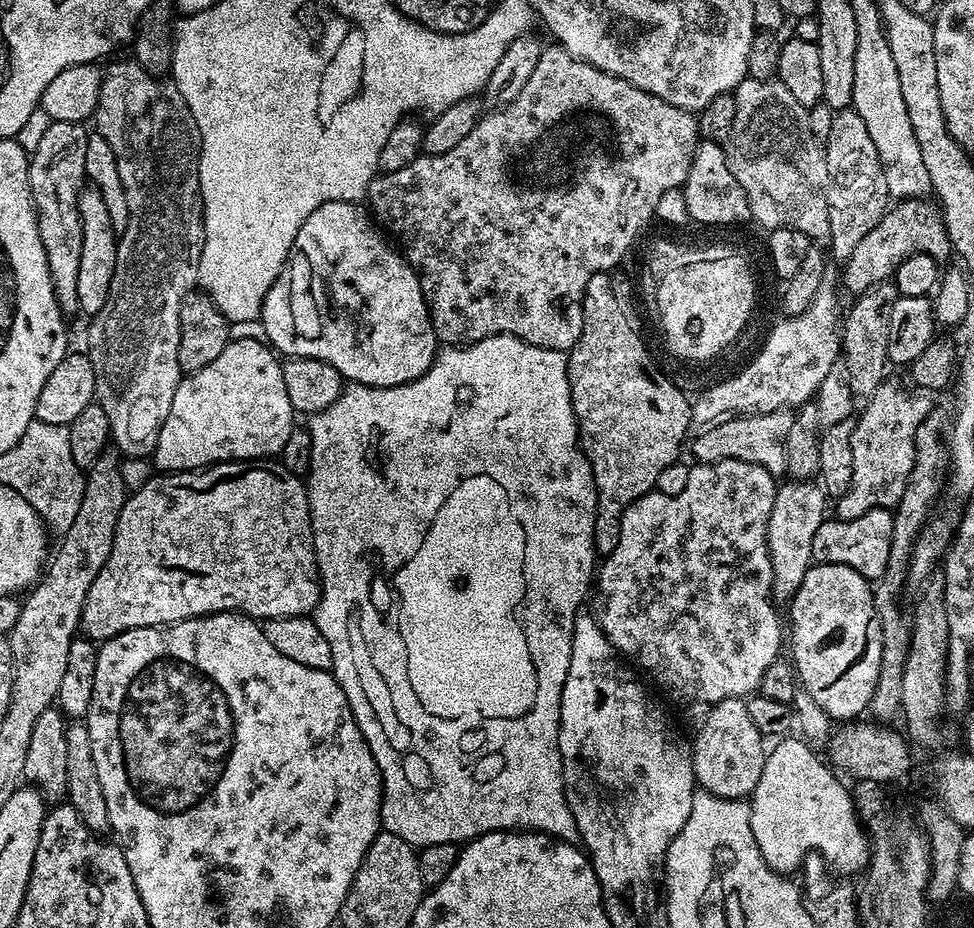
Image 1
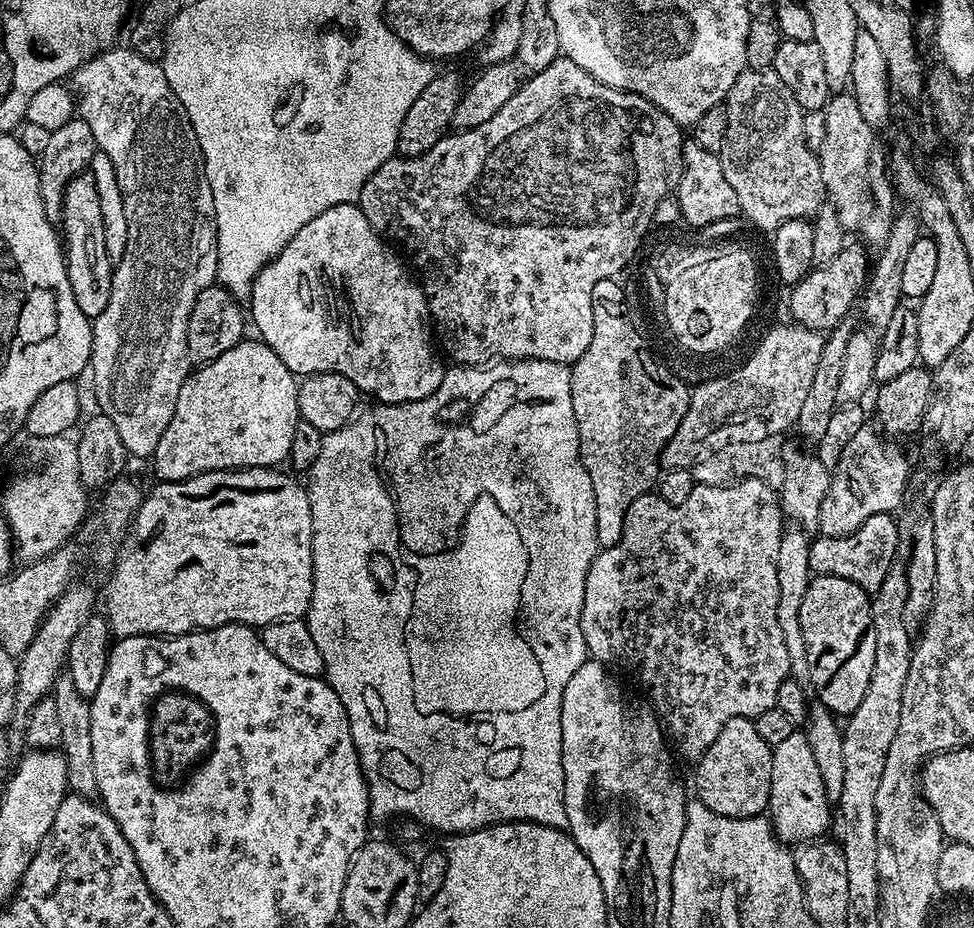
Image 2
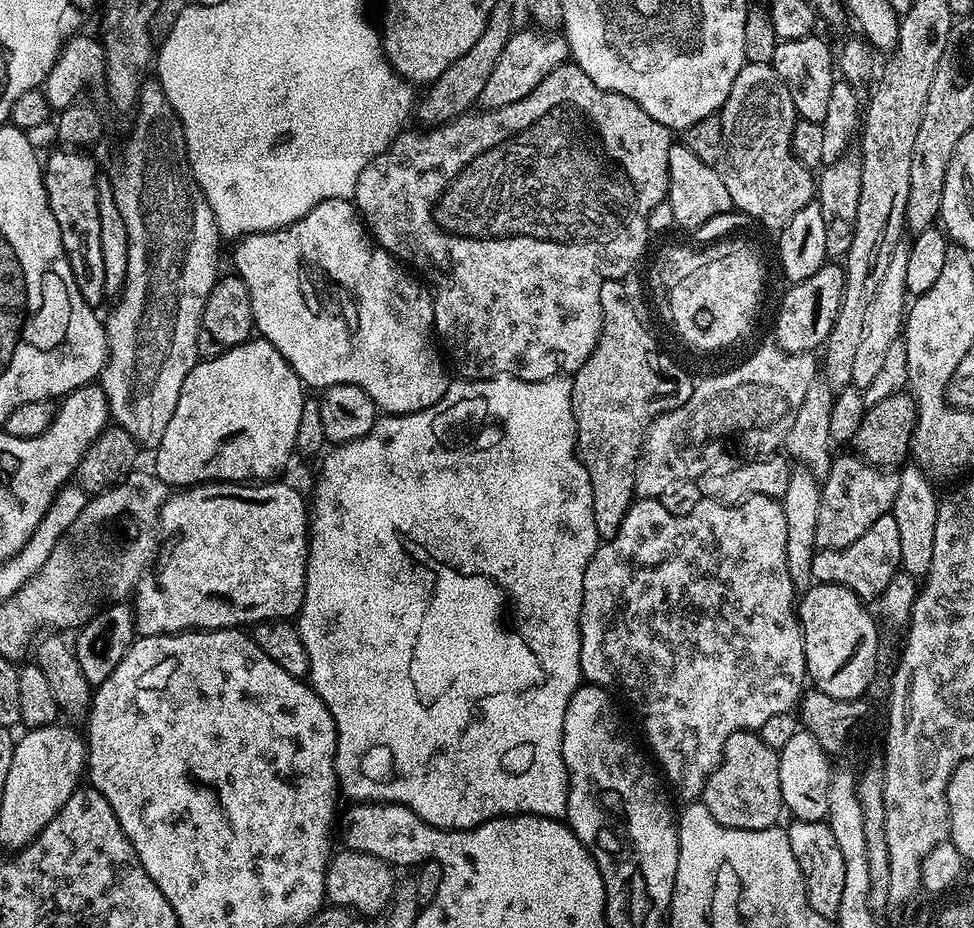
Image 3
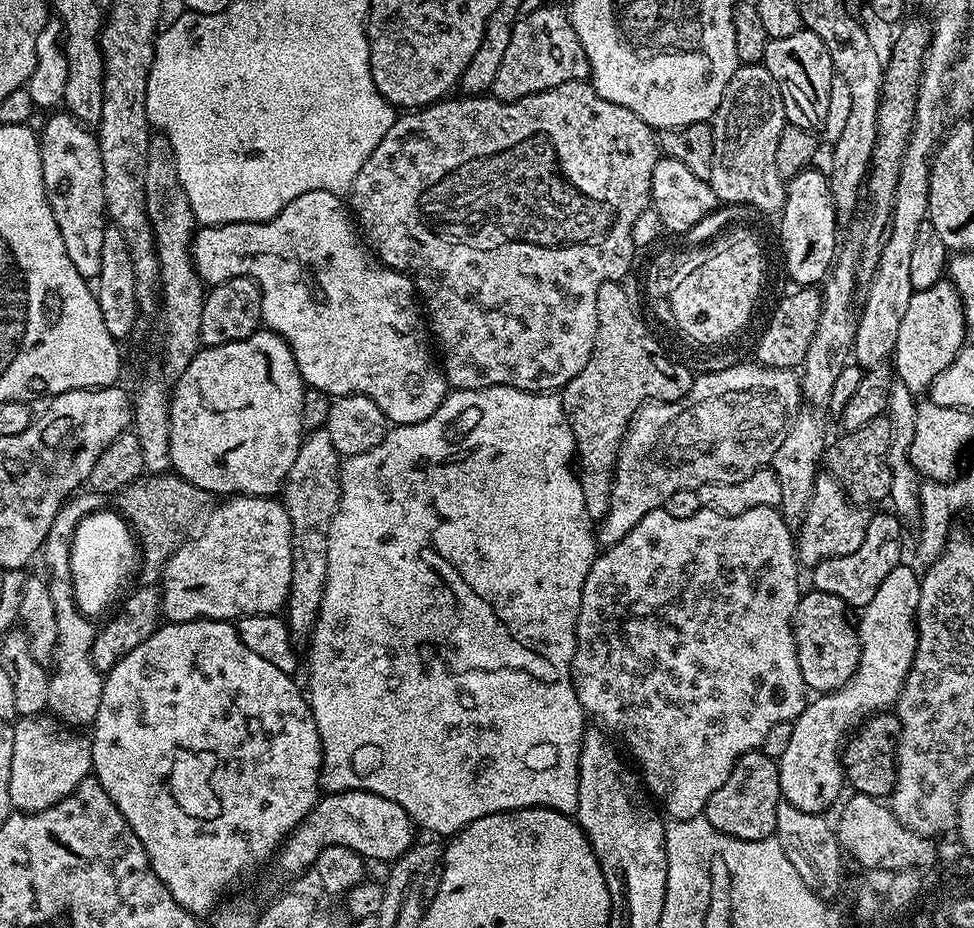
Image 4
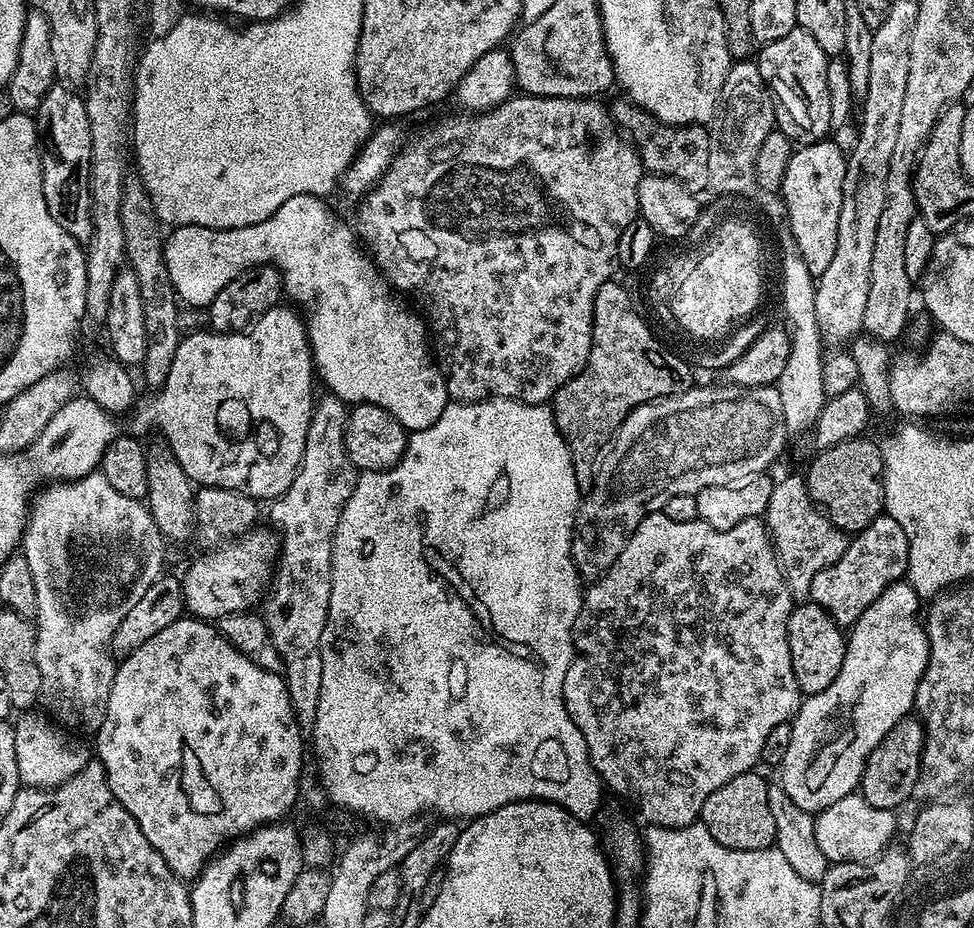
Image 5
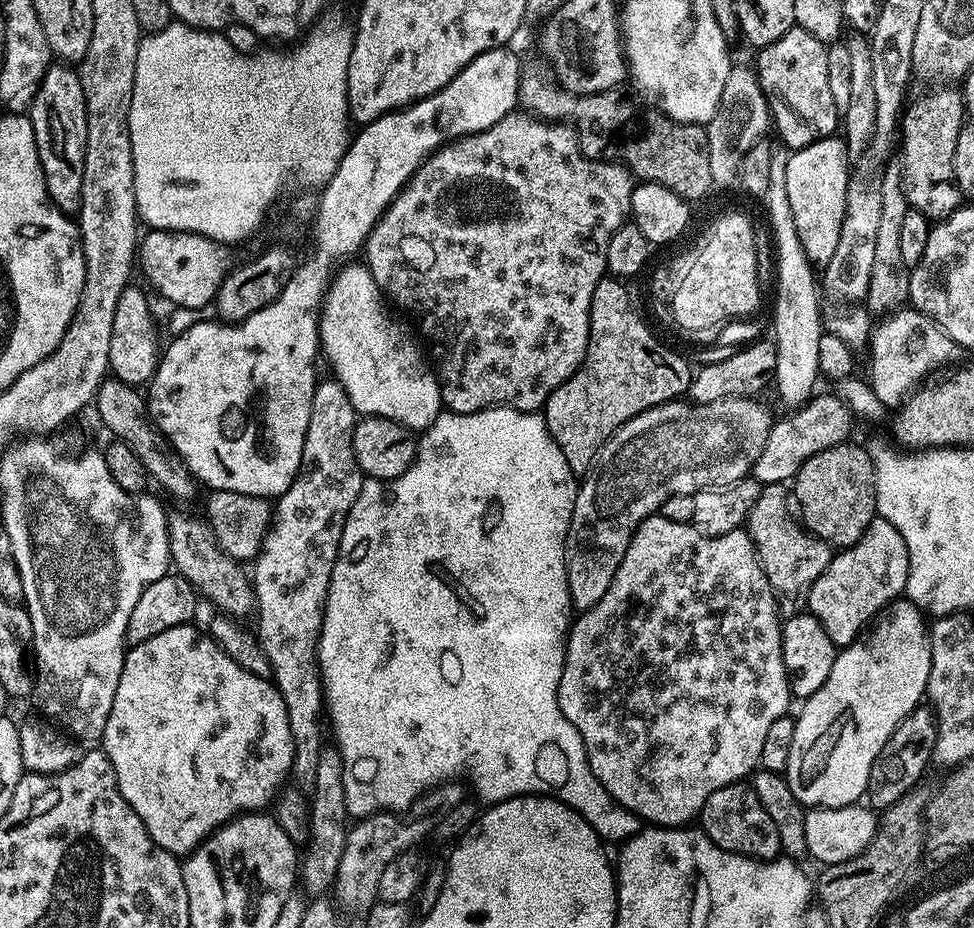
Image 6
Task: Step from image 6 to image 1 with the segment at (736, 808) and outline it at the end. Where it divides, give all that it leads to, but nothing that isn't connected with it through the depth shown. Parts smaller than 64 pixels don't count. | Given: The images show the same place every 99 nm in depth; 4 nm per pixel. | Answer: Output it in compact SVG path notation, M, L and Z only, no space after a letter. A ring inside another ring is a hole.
M741 697L726 698L722 702L711 705L707 709L704 721L696 732L696 737L690 740L692 754L692 769L696 775L697 785L703 791L715 796L725 796L731 800L743 800L751 797L752 791L758 786L758 778L762 778L762 766L766 759L765 736L760 733L758 726L750 718L747 703Z

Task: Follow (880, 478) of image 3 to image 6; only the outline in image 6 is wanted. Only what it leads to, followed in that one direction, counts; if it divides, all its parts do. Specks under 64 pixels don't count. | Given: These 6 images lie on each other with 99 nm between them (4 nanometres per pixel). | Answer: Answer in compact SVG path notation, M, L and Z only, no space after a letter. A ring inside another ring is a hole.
M765 484L746 521L746 531L756 547L756 557L776 596L776 611L784 618L801 615L807 609L808 592L834 555L831 544L809 534L797 523L793 513L792 516L788 513L788 504L790 508L784 484Z

